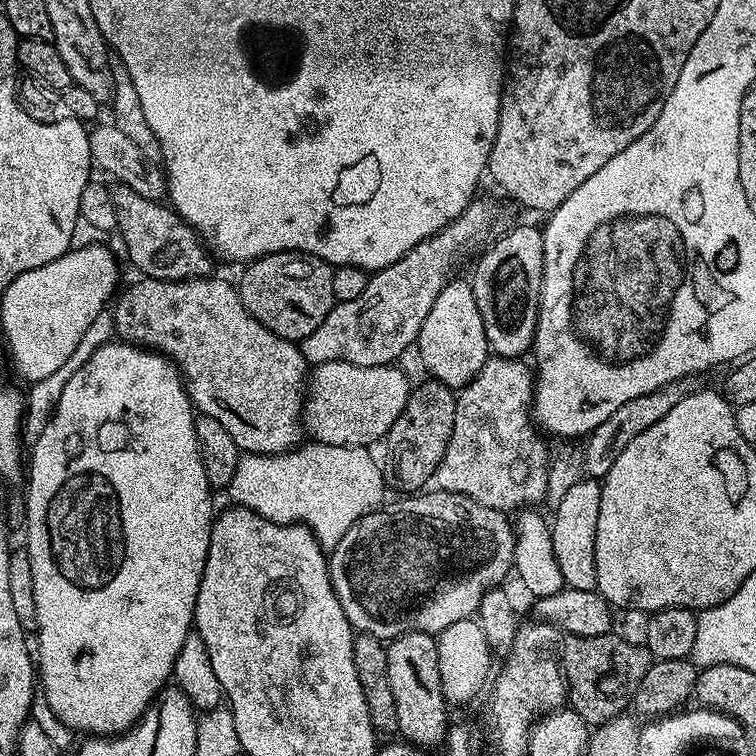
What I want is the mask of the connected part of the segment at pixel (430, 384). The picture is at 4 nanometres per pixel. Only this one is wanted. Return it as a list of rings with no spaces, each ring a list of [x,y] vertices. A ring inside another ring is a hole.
[[[424,378],[420,385],[413,387],[408,393],[408,401],[402,410],[402,414],[390,426],[386,437],[387,443],[392,443],[392,449],[388,452],[388,460],[392,463],[392,476],[396,479],[396,484],[404,490],[420,490],[425,487],[424,484],[433,479],[446,454],[446,446],[450,442],[450,434],[454,430],[454,414],[456,413],[457,393],[453,389],[447,388],[442,382],[431,378]]]

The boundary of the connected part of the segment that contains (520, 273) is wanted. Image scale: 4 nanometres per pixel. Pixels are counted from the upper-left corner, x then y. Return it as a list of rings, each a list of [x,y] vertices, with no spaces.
[[[520,224],[512,228],[501,240],[492,244],[492,249],[476,264],[476,273],[470,276],[474,298],[478,302],[478,314],[482,314],[482,326],[486,330],[488,347],[495,355],[523,357],[536,338],[536,323],[540,313],[540,291],[544,277],[544,234],[539,227]]]

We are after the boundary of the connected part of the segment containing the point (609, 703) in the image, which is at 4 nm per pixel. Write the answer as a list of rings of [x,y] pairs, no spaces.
[[[565,635],[562,640],[564,677],[568,679],[567,703],[590,726],[599,726],[629,711],[638,686],[653,662],[650,650],[643,643],[635,644],[616,635]]]

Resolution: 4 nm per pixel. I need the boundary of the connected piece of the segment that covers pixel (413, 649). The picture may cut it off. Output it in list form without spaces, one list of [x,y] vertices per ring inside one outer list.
[[[407,632],[388,644],[386,663],[390,674],[390,690],[394,693],[394,706],[398,706],[399,735],[407,743],[421,749],[436,748],[445,743],[450,727],[450,705],[442,692],[438,672],[437,637],[430,632]]]

